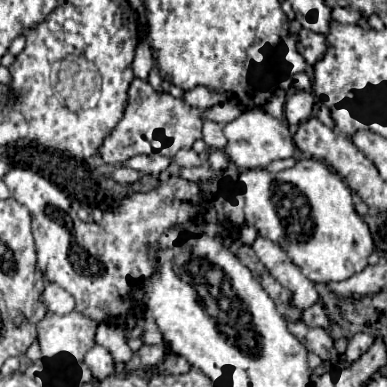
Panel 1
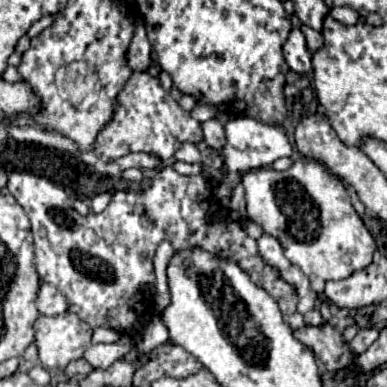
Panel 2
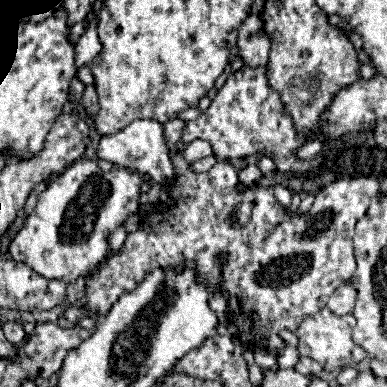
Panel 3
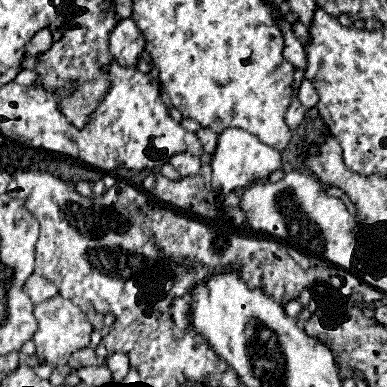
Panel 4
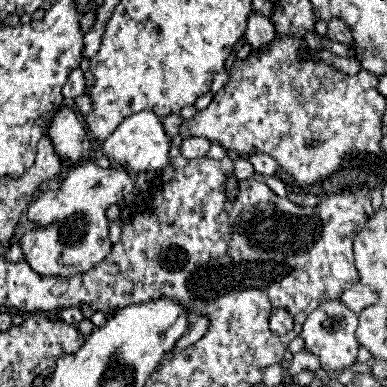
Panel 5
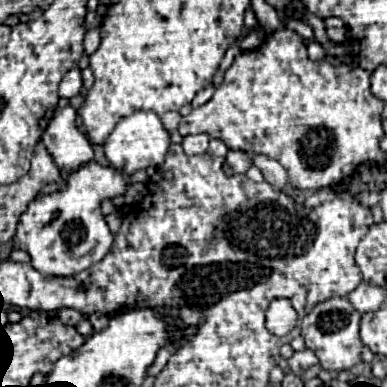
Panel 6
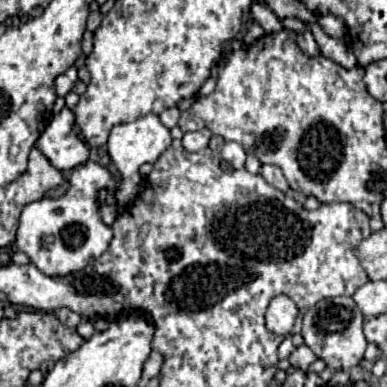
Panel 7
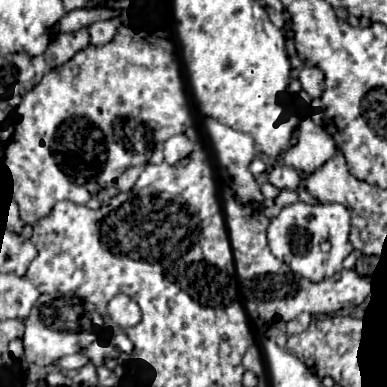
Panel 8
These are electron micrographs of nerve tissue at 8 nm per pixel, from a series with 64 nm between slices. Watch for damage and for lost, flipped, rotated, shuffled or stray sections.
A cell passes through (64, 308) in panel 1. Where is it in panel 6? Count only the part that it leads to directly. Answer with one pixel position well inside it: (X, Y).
(368, 297)

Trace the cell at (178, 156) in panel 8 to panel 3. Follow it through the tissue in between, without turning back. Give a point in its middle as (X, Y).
(250, 175)

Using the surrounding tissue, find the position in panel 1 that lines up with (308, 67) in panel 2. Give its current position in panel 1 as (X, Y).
(308, 67)

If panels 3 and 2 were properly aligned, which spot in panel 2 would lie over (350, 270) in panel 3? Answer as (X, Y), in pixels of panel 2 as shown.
(36, 270)

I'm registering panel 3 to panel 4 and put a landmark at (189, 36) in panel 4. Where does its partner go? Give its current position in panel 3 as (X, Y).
(194, 29)

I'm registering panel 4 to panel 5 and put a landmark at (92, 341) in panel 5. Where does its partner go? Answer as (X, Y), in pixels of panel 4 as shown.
(298, 332)

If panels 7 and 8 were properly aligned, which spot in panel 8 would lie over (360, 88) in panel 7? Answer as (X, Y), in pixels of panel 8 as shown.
(40, 85)

